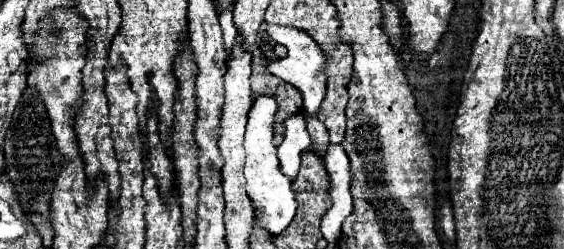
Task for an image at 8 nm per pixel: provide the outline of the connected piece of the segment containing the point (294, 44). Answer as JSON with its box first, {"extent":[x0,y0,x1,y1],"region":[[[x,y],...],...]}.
{"extent":[266,26,328,114],"region":[[[268,26],[268,34],[274,42],[282,44],[288,48],[286,58],[276,58],[276,60],[266,60],[266,68],[270,74],[284,78],[286,82],[294,84],[302,98],[304,98],[304,114],[318,114],[320,104],[326,96],[326,68],[328,68],[328,56],[326,52],[316,44],[314,38],[310,38],[308,32],[298,30],[298,28],[286,28],[286,26]]]}

